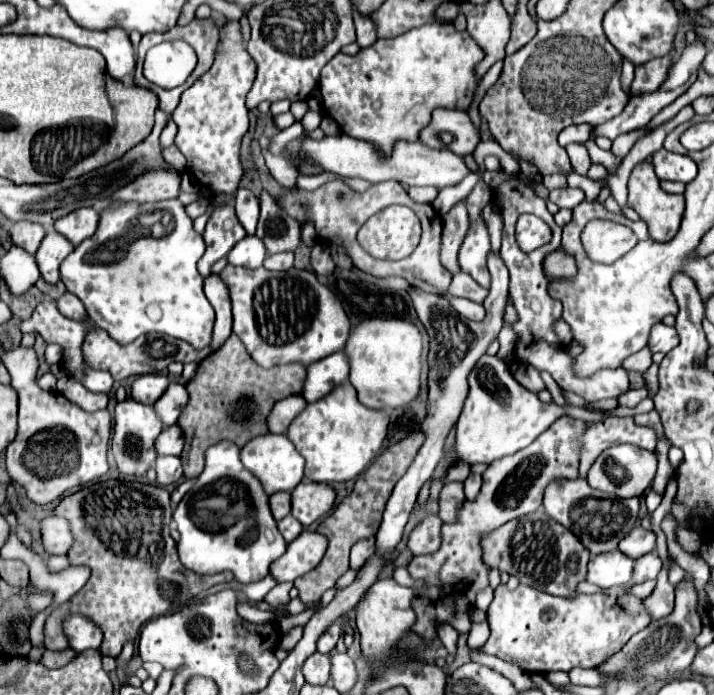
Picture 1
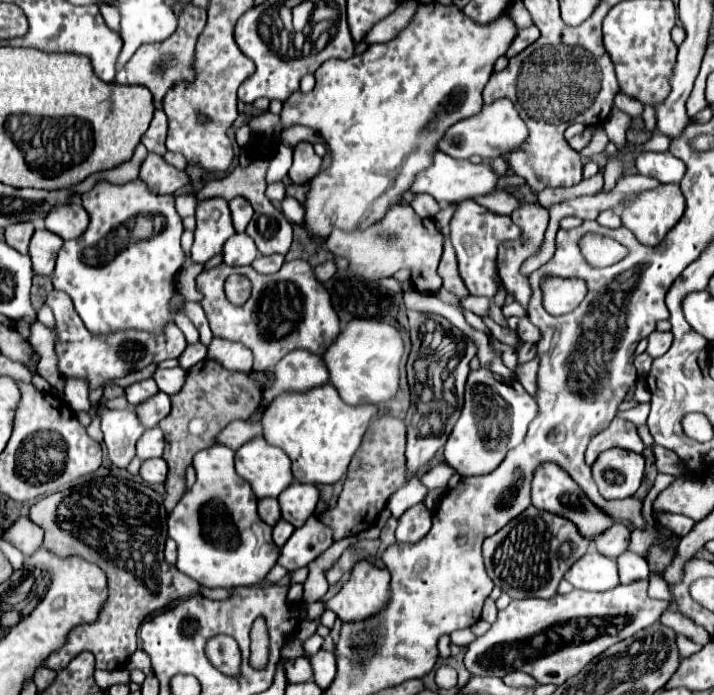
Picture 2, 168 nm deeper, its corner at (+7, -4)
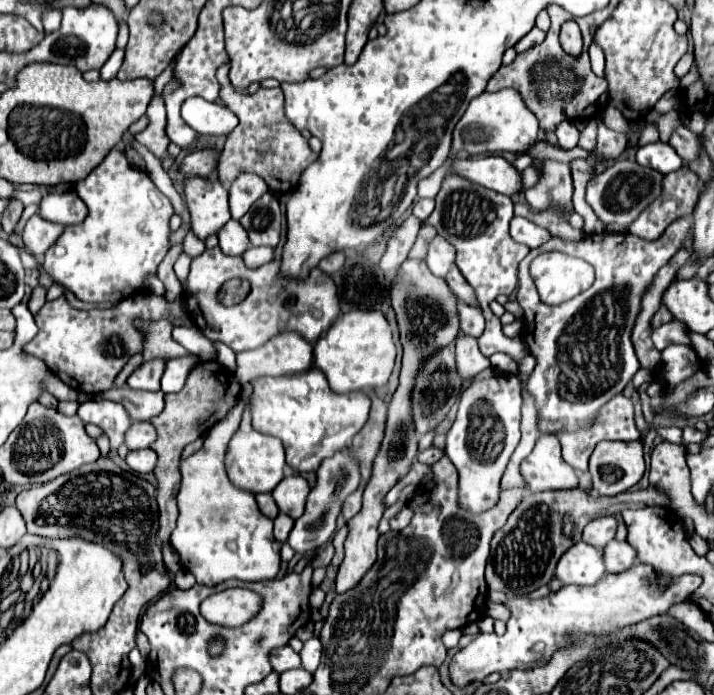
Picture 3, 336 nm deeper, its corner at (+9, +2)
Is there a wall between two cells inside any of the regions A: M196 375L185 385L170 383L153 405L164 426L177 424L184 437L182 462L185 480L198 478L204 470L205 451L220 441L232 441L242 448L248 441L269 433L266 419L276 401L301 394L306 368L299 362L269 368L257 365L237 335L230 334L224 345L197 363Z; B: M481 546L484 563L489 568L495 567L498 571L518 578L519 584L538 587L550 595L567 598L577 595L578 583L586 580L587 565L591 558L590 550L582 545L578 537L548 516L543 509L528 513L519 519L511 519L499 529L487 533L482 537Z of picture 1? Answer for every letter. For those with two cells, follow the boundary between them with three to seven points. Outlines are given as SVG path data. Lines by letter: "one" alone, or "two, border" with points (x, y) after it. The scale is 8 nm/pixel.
A: two, border (185, 385), (188, 398), (179, 412), (176, 419), (177, 423)
B: one

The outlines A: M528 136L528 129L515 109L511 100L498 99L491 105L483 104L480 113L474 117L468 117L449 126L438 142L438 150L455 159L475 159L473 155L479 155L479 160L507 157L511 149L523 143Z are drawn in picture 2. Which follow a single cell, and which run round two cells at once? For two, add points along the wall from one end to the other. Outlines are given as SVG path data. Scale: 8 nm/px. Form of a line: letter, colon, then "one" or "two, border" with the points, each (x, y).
A: one

